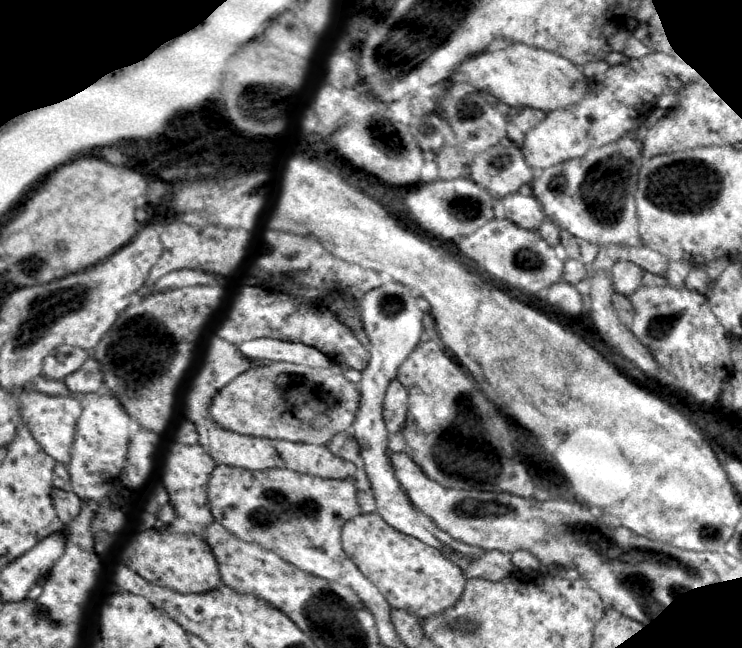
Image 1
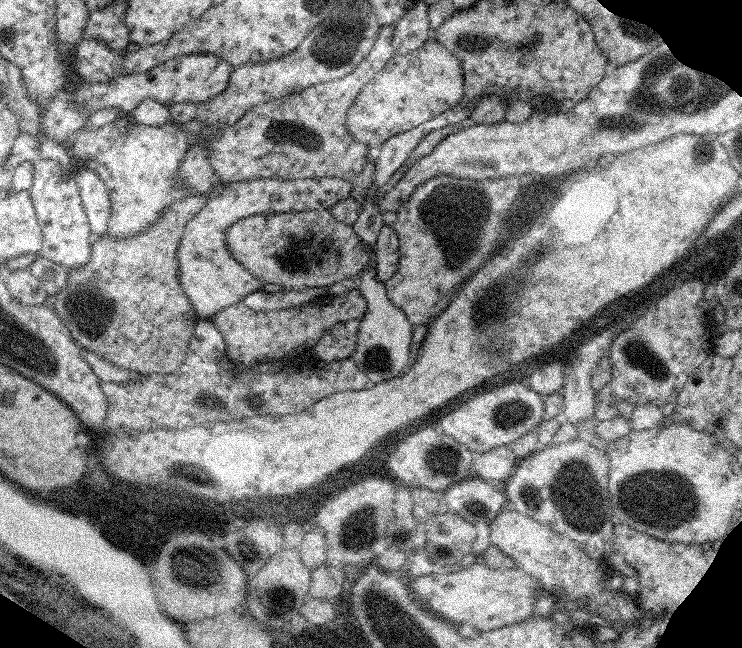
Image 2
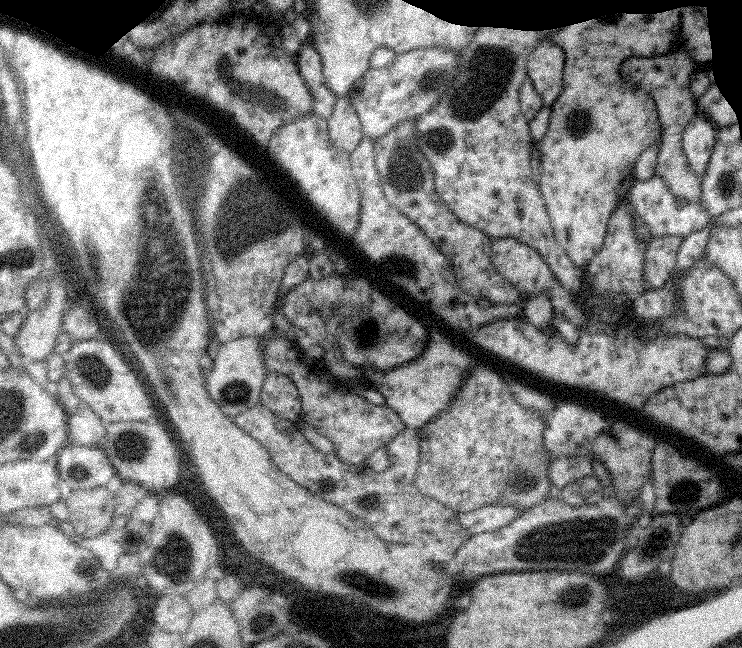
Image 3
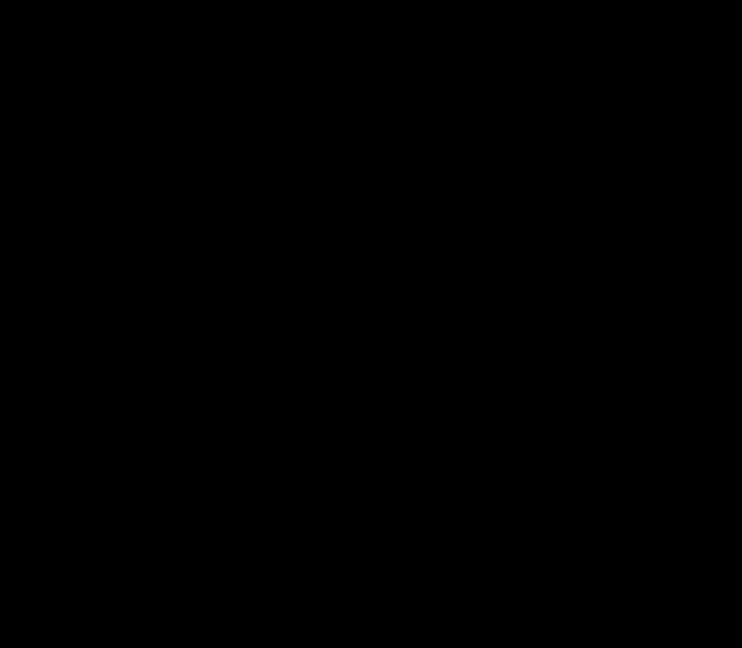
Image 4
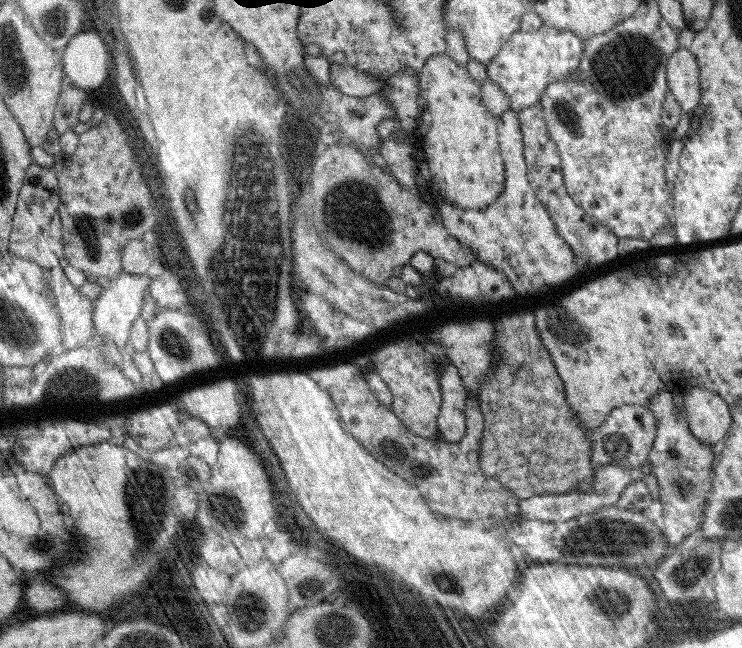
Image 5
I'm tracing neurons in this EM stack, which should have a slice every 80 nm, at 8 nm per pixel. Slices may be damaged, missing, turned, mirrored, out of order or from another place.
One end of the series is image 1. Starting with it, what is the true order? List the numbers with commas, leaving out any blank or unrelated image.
1, 2, 3, 5

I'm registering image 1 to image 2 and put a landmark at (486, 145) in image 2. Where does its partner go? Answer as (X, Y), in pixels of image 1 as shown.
(496, 527)

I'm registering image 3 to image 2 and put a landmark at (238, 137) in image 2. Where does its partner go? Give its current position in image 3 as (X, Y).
(449, 296)

